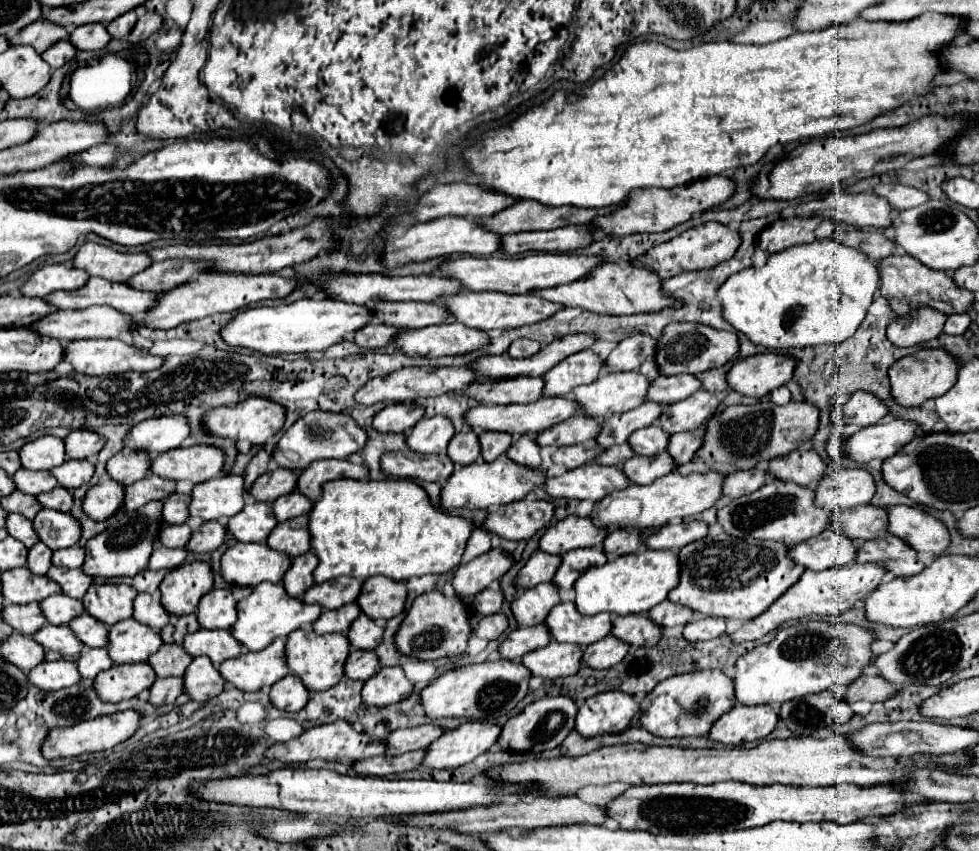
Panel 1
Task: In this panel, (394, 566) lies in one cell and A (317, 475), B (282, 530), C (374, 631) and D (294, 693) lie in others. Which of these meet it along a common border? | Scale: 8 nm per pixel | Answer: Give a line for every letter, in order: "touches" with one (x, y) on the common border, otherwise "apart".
A: touches (337, 479)
B: touches (308, 533)
C: apart
D: apart

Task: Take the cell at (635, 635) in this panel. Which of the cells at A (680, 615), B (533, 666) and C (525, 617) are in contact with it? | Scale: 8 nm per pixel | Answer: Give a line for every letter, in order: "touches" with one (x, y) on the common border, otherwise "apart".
A: touches (653, 622)
B: apart
C: apart

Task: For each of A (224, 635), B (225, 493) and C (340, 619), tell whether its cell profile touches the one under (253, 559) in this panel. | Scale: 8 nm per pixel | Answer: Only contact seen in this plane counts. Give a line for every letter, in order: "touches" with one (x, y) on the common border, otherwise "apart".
A: apart
B: apart
C: apart

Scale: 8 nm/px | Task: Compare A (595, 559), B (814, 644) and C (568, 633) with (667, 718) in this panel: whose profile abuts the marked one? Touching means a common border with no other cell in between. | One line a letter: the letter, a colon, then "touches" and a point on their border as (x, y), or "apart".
A: apart
B: touches (734, 690)
C: apart

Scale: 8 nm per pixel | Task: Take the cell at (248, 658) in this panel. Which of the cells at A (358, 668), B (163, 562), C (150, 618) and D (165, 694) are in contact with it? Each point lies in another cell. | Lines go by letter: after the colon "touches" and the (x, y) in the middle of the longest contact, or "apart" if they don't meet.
A: apart
B: apart
C: apart
D: apart

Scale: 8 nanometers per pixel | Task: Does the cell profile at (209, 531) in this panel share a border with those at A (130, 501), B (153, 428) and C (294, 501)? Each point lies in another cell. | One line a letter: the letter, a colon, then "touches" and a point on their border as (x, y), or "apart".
A: apart
B: apart
C: apart

